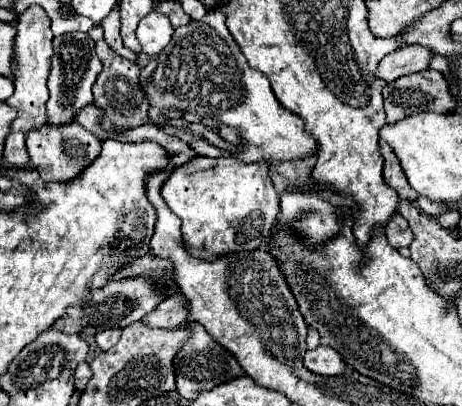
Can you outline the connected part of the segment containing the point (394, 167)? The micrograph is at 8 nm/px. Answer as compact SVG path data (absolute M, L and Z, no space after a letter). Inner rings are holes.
M381 141L381 153L385 157L385 169L383 169L383 177L385 183L397 191L399 199L409 199L415 201L419 195L413 193L413 189L409 189L409 183L405 181L405 173L401 173L401 165L397 161L397 157L393 157L393 151L389 149L389 145L385 145L385 141Z

